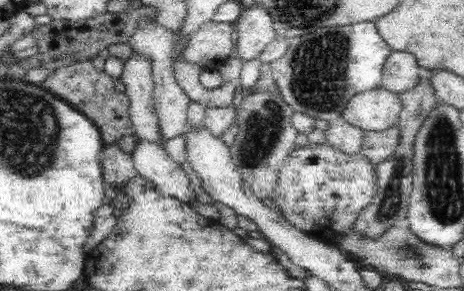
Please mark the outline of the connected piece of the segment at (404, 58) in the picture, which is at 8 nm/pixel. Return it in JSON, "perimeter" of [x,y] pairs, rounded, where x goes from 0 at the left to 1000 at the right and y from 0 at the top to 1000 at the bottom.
{"perimeter":[[[845,175],[825,230],[821,296],[853,323],[877,320],[903,292],[909,234],[894,186]]]}

